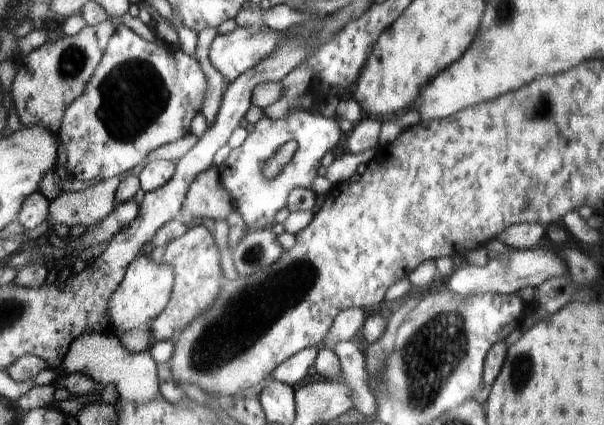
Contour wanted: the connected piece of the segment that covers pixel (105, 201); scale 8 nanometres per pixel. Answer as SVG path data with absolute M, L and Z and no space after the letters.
M148 160L140 162L140 166L130 168L120 177L112 177L104 182L98 182L81 191L62 191L49 203L49 222L68 226L94 226L105 219L114 208L114 196L121 180L127 176L139 176Z

